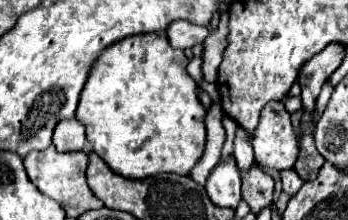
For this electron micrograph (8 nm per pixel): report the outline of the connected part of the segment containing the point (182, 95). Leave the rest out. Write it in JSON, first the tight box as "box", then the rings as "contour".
{"box":[76,34,206,178],"contour":[[[136,34],[108,46],[92,64],[82,88],[76,120],[86,126],[90,148],[120,176],[146,178],[158,172],[190,174],[204,152],[206,110],[198,100],[198,86],[186,74],[186,56],[170,46],[166,34]]]}

